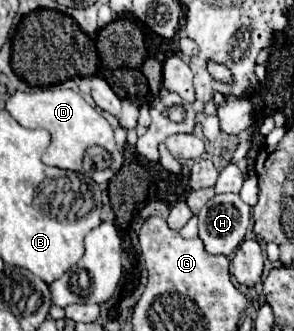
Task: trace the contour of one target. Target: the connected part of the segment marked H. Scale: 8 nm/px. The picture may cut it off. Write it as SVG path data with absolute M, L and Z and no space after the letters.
M235 193L215 195L199 211L199 239L209 255L229 257L245 237L251 207Z

